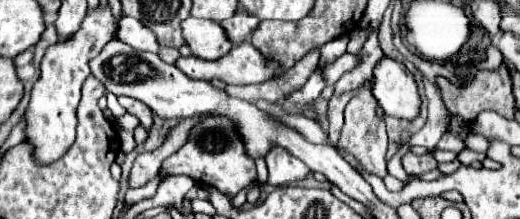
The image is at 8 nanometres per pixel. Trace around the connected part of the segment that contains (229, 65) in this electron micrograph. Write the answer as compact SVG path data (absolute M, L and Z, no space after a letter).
M248 41L234 47L228 55L224 55L222 59L218 61L204 61L204 59L198 59L194 55L190 57L180 57L176 61L176 67L188 75L190 79L196 79L196 81L212 81L212 79L220 79L228 85L252 85L252 83L264 83L264 81L270 81L274 79L274 75L278 73L280 69L280 63L274 61L274 59L268 59L264 57L256 47L252 47Z

